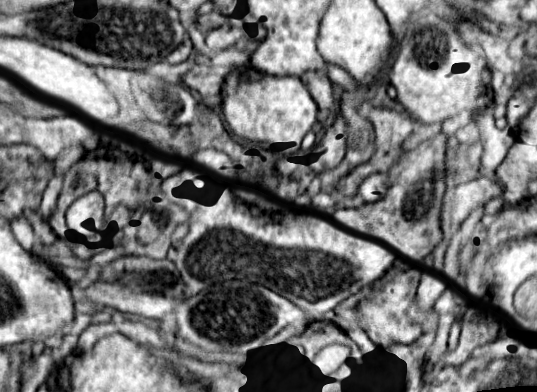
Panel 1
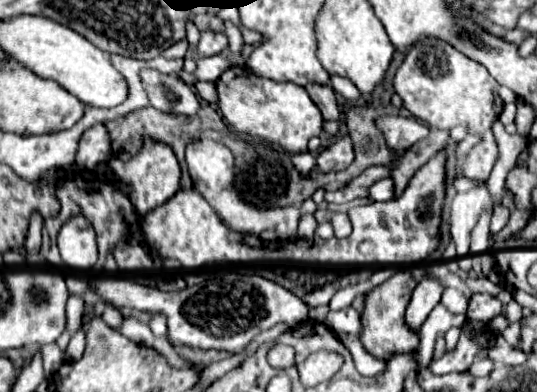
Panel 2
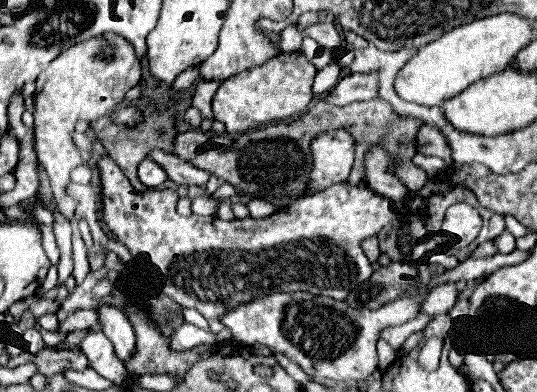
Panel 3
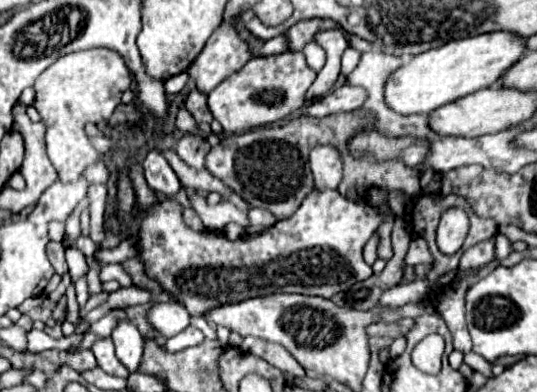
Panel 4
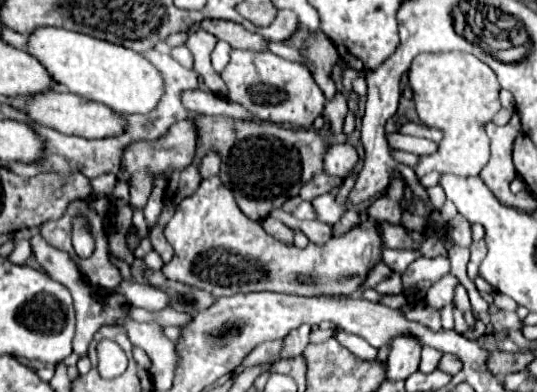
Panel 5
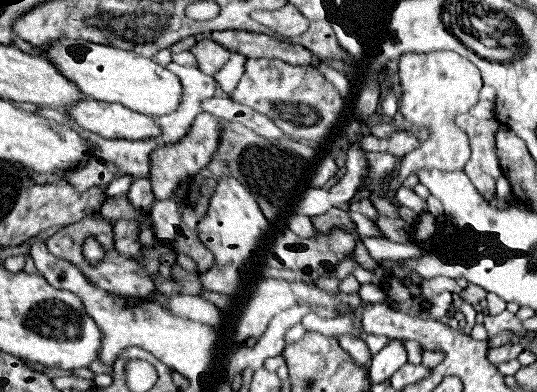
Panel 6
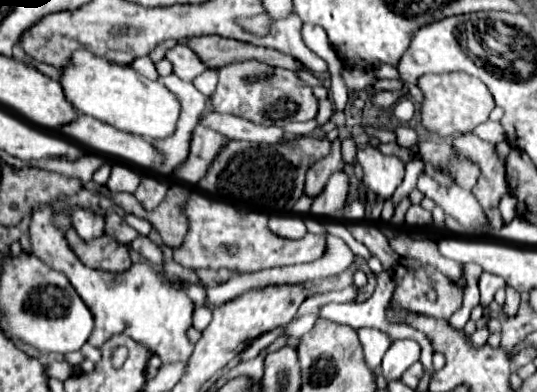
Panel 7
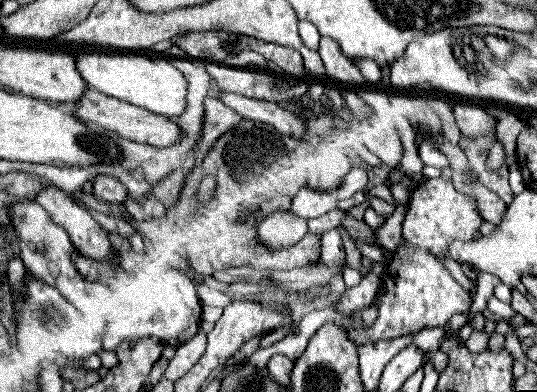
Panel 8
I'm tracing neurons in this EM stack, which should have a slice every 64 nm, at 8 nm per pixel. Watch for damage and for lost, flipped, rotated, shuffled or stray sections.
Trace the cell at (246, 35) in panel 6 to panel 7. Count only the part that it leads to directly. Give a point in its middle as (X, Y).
(217, 53)

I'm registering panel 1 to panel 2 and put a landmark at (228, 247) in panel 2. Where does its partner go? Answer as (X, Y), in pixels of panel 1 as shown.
(233, 215)

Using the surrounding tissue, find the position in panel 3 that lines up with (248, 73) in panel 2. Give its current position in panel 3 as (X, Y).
(283, 60)

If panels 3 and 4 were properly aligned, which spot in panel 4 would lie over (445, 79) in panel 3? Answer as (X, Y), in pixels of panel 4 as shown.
(446, 87)

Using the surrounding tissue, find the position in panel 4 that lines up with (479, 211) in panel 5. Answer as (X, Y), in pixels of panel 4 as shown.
(56, 212)

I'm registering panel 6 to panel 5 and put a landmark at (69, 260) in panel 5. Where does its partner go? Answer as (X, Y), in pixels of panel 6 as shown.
(77, 266)

